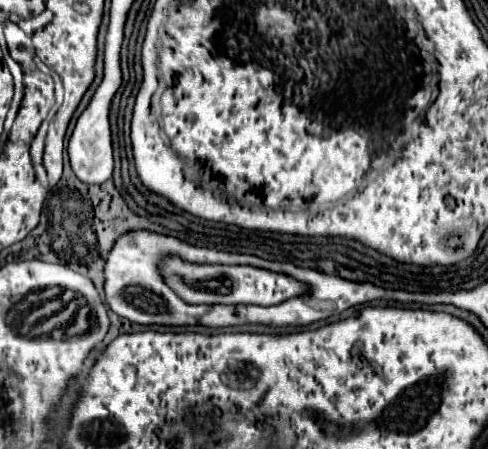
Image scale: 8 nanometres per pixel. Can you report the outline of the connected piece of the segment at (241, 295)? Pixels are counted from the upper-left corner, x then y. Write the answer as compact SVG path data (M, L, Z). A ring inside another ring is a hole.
M167 257L161 263L161 273L167 285L179 295L185 297L187 303L255 303L255 305L277 305L287 297L295 297L305 293L305 287L299 281L271 273L255 267L227 267L227 265L191 265L181 261L179 257Z

